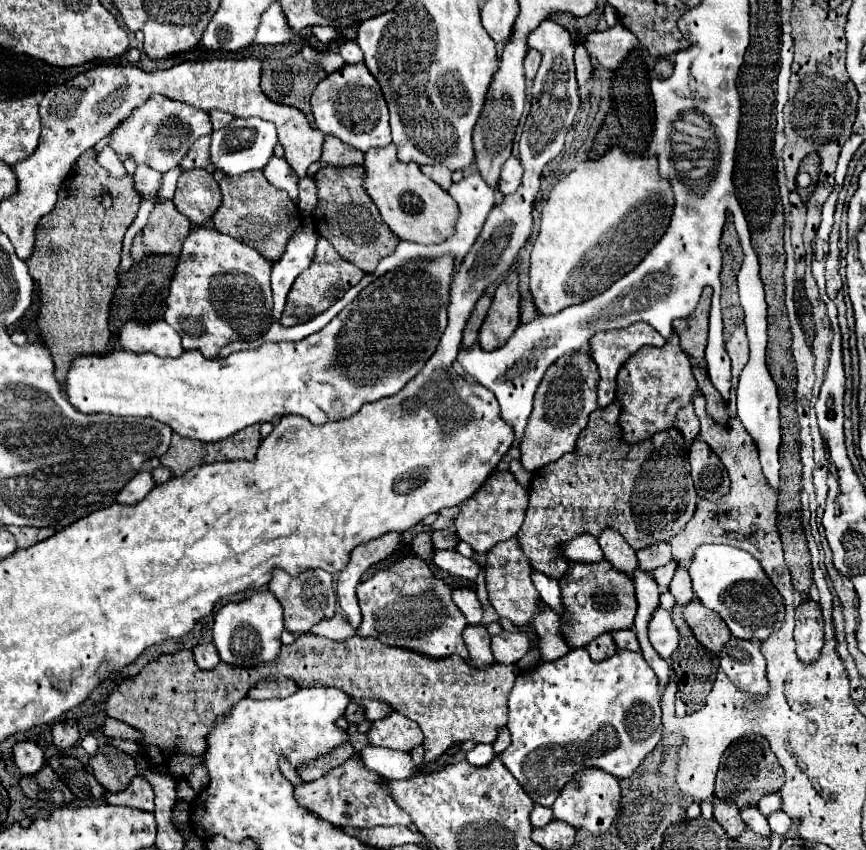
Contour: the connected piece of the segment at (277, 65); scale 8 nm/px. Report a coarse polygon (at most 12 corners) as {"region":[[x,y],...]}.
{"region":[[296,53],[264,59],[260,87],[274,103],[310,115],[326,75]]}

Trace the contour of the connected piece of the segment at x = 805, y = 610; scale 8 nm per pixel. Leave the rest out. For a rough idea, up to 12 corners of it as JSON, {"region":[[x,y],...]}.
{"region":[[810,597],[796,607],[796,653],[818,659],[824,617]]}

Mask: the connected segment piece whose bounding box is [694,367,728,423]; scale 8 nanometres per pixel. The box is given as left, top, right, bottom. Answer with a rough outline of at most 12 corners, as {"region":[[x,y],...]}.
{"region":[[694,367],[706,411],[718,423],[728,423],[728,409],[702,367]]}

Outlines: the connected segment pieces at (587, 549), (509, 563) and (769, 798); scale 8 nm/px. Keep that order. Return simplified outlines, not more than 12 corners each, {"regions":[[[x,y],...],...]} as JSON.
{"regions":[[[576,535],[562,545],[568,561],[604,559],[598,539]],[[516,539],[484,559],[500,617],[530,625],[540,595]],[[768,793],[758,801],[764,815],[782,809],[780,793]]]}

